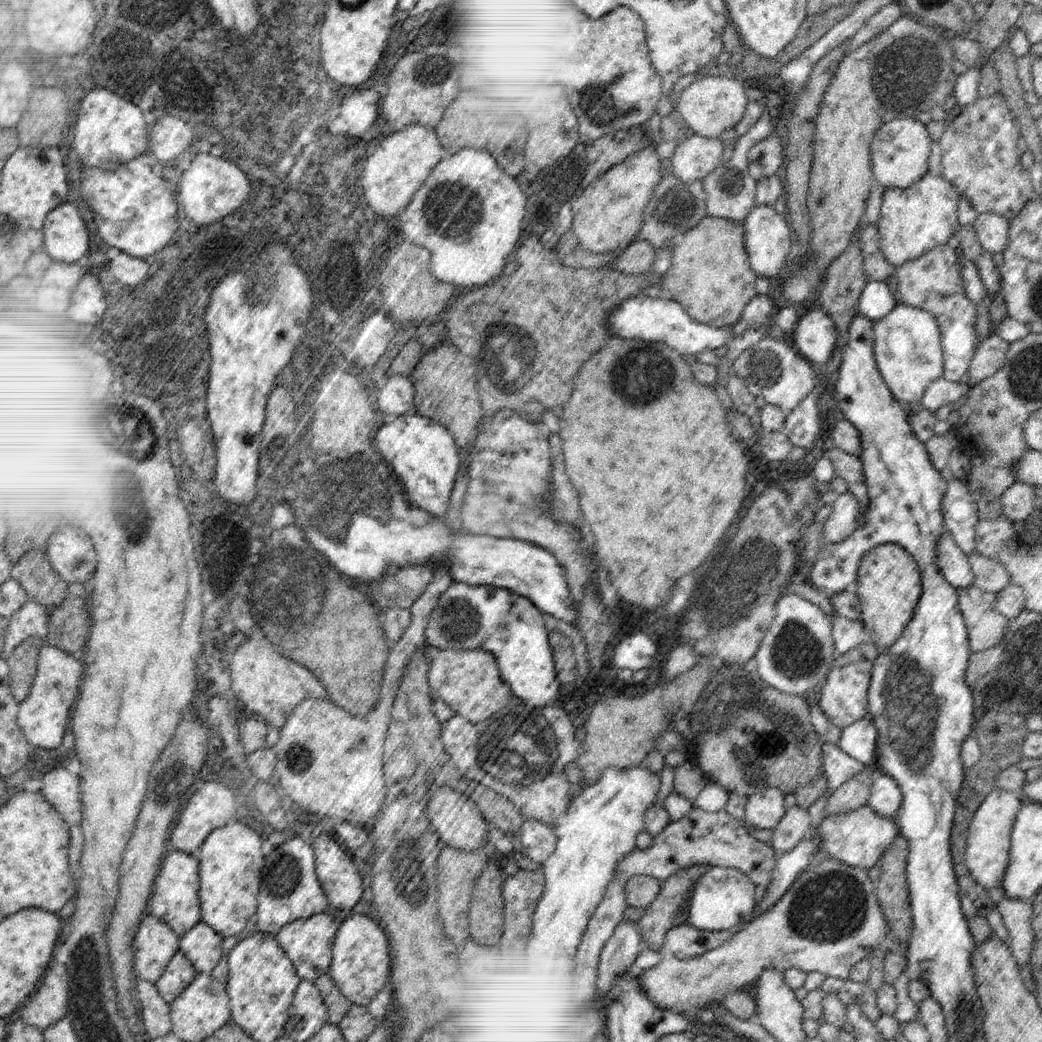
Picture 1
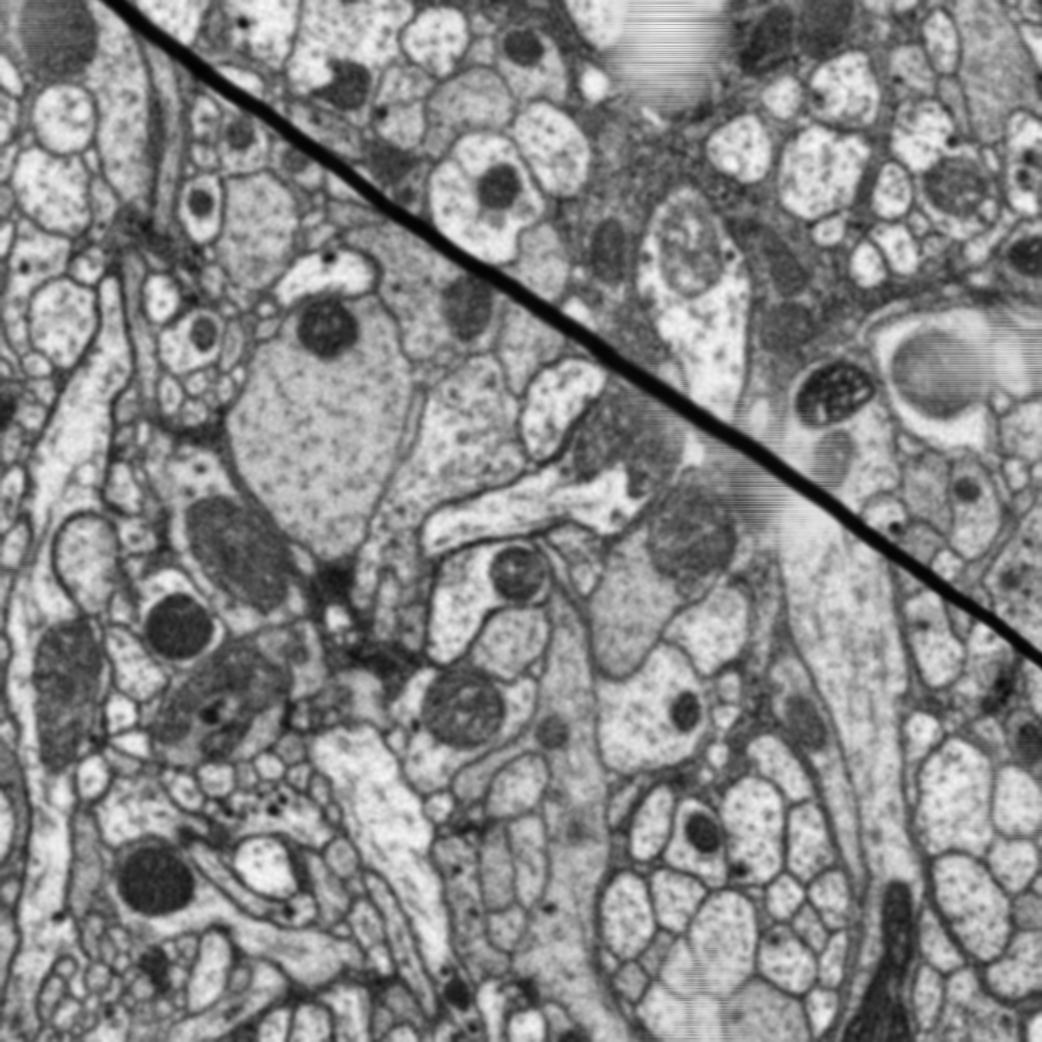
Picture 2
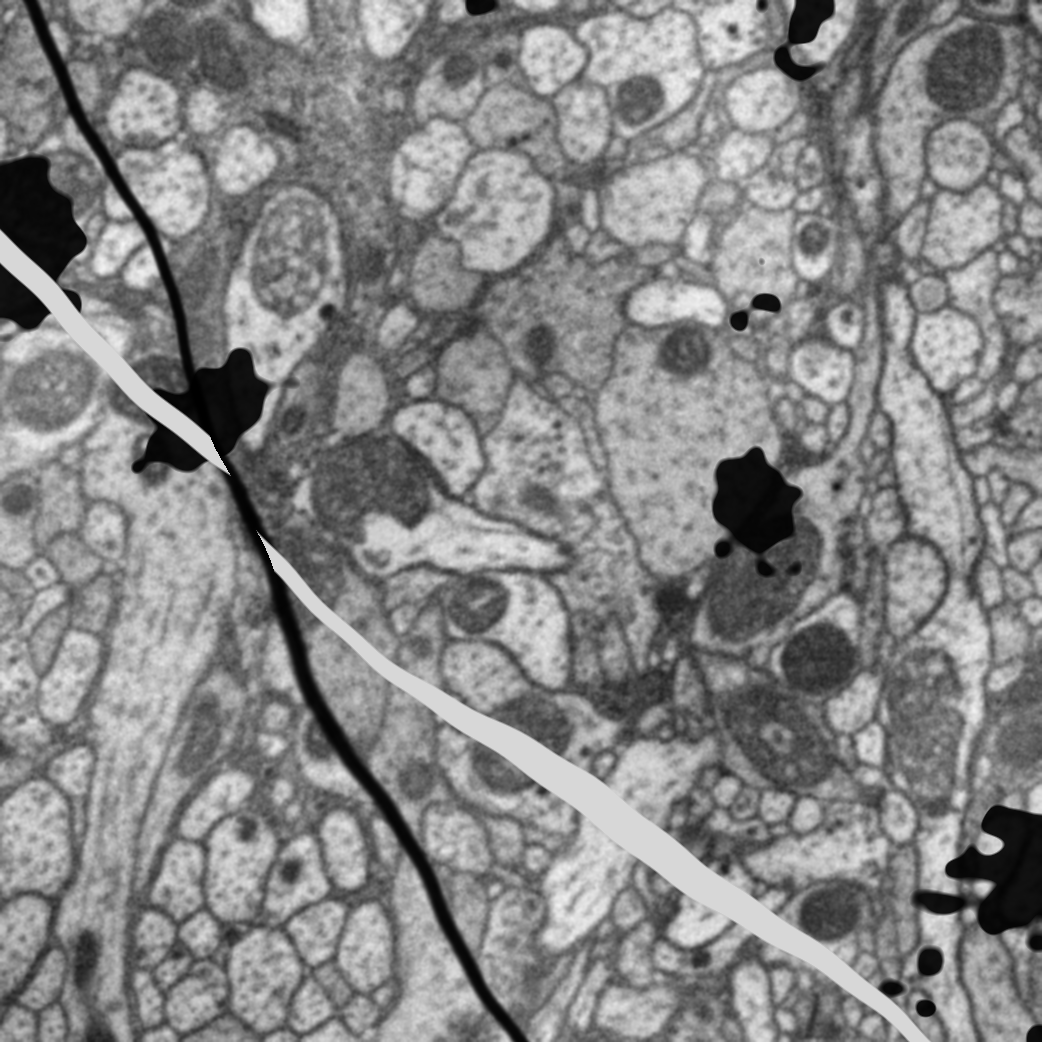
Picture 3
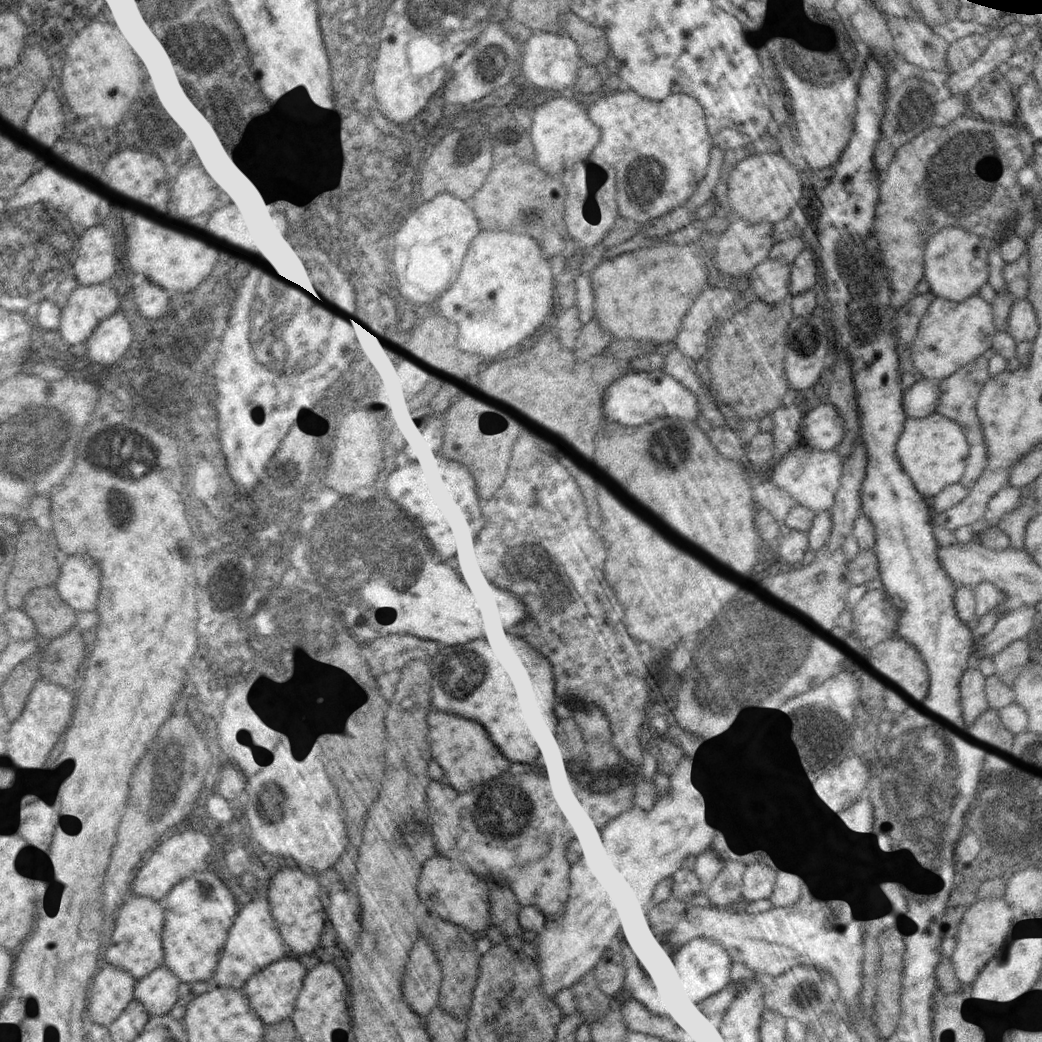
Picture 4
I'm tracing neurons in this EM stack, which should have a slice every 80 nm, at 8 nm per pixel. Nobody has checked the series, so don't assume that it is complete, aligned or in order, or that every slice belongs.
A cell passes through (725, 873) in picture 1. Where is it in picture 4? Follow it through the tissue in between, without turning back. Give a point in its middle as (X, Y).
(701, 969)

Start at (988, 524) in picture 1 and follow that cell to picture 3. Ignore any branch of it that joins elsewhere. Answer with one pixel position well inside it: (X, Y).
(1024, 552)

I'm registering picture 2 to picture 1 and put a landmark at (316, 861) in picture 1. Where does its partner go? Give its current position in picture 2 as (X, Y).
(666, 814)

